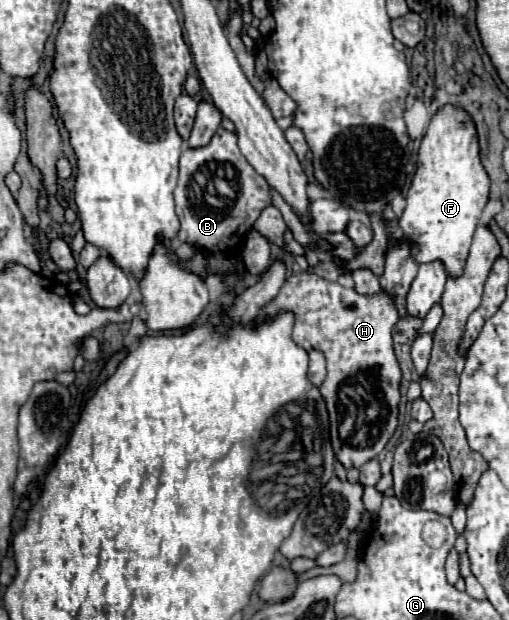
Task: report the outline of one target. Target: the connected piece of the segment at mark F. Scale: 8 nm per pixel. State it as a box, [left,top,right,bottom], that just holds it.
[399,105,489,277]

